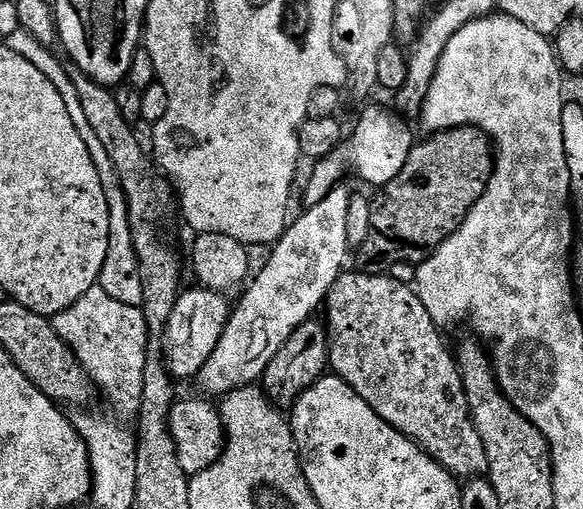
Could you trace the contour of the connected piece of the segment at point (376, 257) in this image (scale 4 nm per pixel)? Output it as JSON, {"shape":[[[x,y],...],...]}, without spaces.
{"shape":[[[454,127],[453,129],[449,129],[448,131],[436,131],[430,137],[427,137],[427,140],[424,143],[421,141],[416,142],[414,147],[411,150],[411,157],[408,163],[405,165],[403,172],[395,179],[391,180],[389,183],[388,190],[391,191],[399,191],[399,196],[396,197],[394,203],[387,203],[384,205],[383,210],[376,210],[372,214],[371,219],[371,233],[366,239],[366,242],[362,247],[358,248],[357,255],[359,255],[359,259],[362,263],[363,269],[367,274],[370,275],[379,275],[388,272],[388,270],[393,266],[397,265],[401,262],[410,263],[412,265],[418,265],[423,263],[424,260],[428,258],[431,254],[434,254],[436,248],[443,243],[443,240],[447,238],[448,234],[452,231],[458,229],[460,222],[464,217],[471,212],[471,207],[473,206],[478,199],[483,196],[485,189],[487,188],[487,182],[489,181],[489,177],[491,176],[491,168],[493,166],[493,148],[491,145],[490,139],[487,138],[486,135],[483,134],[482,131],[476,131],[473,127]]]}

